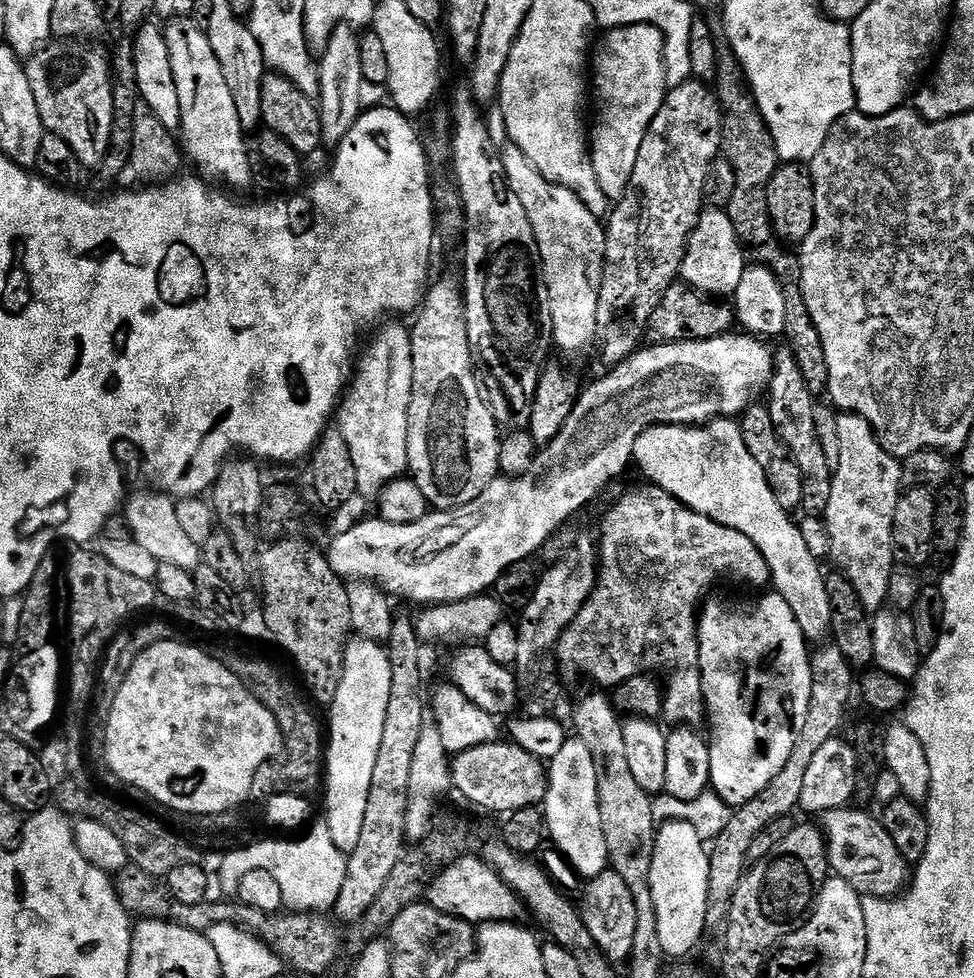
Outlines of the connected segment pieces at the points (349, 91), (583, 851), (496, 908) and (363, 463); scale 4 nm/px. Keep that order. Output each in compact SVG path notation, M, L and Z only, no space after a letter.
M341 22L330 36L330 42L324 48L318 60L320 69L320 90L318 93L318 107L322 134L319 139L329 150L340 147L340 143L354 130L354 122L358 122L362 111L362 50L360 49L361 33L353 25Z
M575 738L565 739L562 750L547 761L546 775L548 793L542 805L547 835L556 843L556 848L572 863L572 868L583 878L591 878L602 874L609 867L606 850L606 834L602 834L602 810L598 810L598 770L594 770L594 758L586 746L586 742Z
M465 854L453 864L447 864L429 879L426 885L426 902L442 914L464 920L473 926L516 922L521 918L522 905L519 896L490 865L479 855Z
M387 324L379 329L380 337L364 353L359 353L354 364L354 375L338 409L338 427L342 438L346 438L346 446L350 446L354 470L358 470L358 492L361 497L375 497L391 480L399 480L408 472L408 415L414 390L412 334L400 324Z

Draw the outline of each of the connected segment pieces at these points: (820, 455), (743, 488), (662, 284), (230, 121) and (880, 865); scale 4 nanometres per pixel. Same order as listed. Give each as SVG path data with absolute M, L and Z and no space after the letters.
M787 346L775 349L774 371L767 396L766 403L770 410L770 418L774 418L774 426L782 442L790 450L794 462L798 462L798 470L802 470L804 475L803 511L822 514L830 502L833 472L830 471L829 463L826 462L825 451L814 426L814 410L818 405L817 397L813 396L812 391L806 386L806 378L802 378L802 370L798 368L798 362L791 348Z
M713 418L707 424L699 426L689 426L687 424L656 424L652 428L648 428L640 435L638 442L634 442L634 450L632 451L632 459L635 467L640 467L644 471L644 476L649 485L661 488L666 494L670 494L678 502L682 502L690 510L694 510L698 514L702 514L706 518L710 518L714 522L718 522L722 526L730 526L734 530L738 530L742 534L746 534L746 538L750 538L750 542L754 542L754 546L758 546L758 550L762 554L762 558L766 558L766 566L770 566L772 571L771 587L780 593L782 598L786 598L790 610L794 610L794 618L798 618L798 626L802 626L802 634L805 640L809 642L824 642L829 639L832 631L832 615L830 614L830 594L826 594L826 572L820 569L820 564L816 561L816 556L812 553L812 548L808 545L808 540L804 537L804 532L798 525L792 521L793 517L786 510L782 510L782 506L778 506L778 498L774 498L774 490L770 490L770 482L766 482L766 474L762 470L762 466L758 466L758 458L754 458L754 454L750 454L750 450L746 450L746 438L742 434L739 423L732 418Z
M689 78L684 84L669 87L662 110L658 110L654 122L650 122L646 130L646 138L642 138L642 150L638 150L638 162L634 166L630 186L624 197L615 201L606 220L608 237L596 335L600 356L608 366L623 364L640 351L648 334L650 314L658 310L658 302L662 302L669 286L677 283L688 239L692 237L705 207L704 183L710 162L718 159L722 152L720 135L723 129L724 118L715 91L705 81Z
M191 15L177 16L169 24L172 25L165 27L163 34L166 50L170 50L174 86L178 86L179 131L187 155L189 152L193 160L200 164L199 171L205 177L213 181L221 180L216 181L221 185L229 184L232 188L253 187L246 130L240 125L238 109L234 106L234 94L230 94L226 74L222 72L222 66L214 54L214 46L210 46L207 31L200 29Z
M849 806L823 813L822 820L822 831L828 842L828 867L839 879L850 882L861 897L895 898L905 891L910 880L909 861L894 846L877 817L875 820L870 813Z

